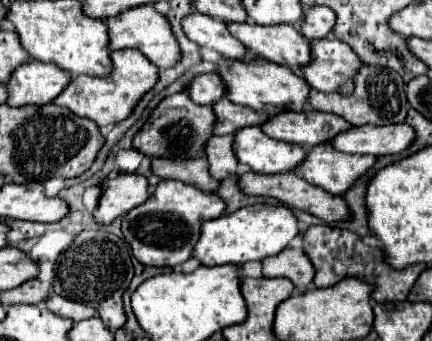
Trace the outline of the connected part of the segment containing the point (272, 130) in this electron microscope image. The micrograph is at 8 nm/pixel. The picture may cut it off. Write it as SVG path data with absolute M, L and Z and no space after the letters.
M283 111L281 115L269 117L261 129L265 135L273 139L307 145L313 147L317 143L325 143L337 133L349 129L351 125L333 113L321 111Z

